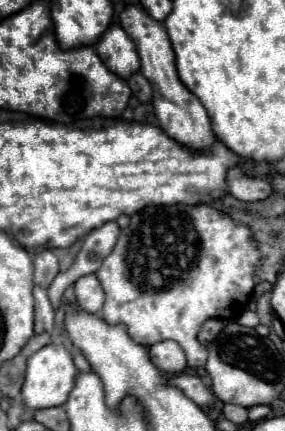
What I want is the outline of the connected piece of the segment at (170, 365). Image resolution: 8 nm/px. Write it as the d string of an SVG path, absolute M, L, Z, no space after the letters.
M160 341L148 347L152 363L166 375L176 375L186 369L186 355L176 341Z

